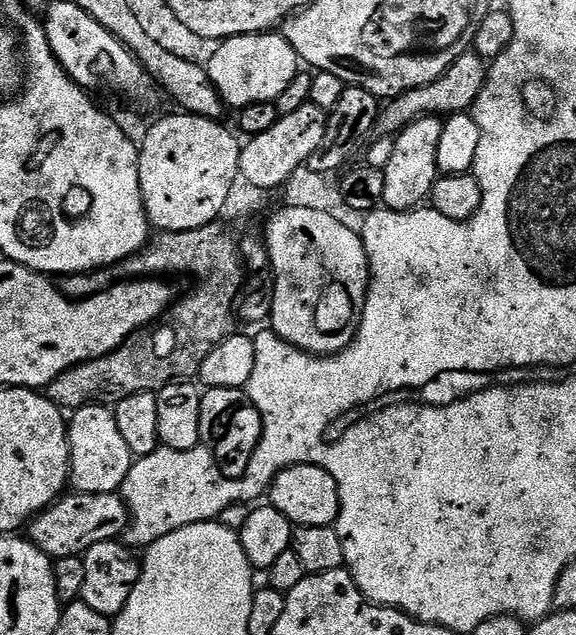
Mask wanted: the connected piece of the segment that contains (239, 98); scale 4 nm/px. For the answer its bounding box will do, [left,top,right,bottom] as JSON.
[204,31,300,110]

